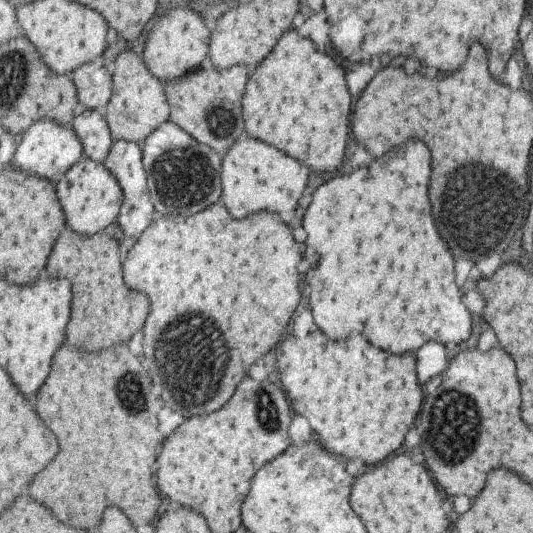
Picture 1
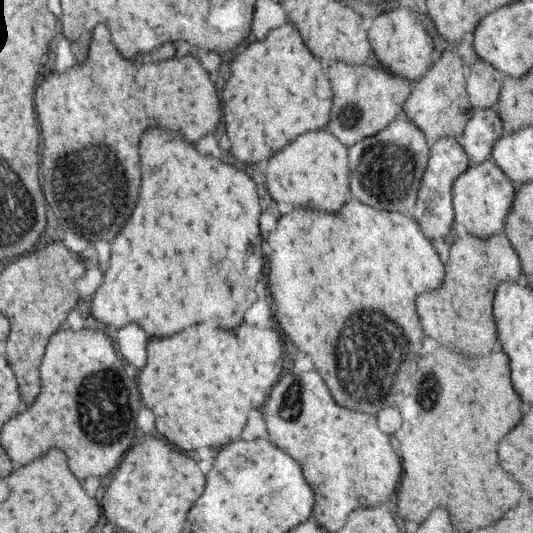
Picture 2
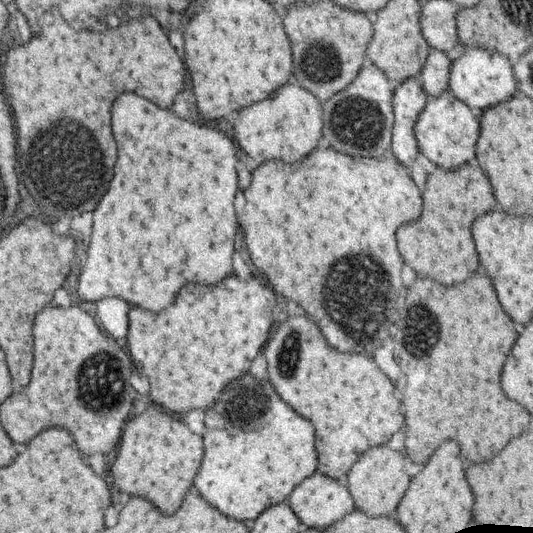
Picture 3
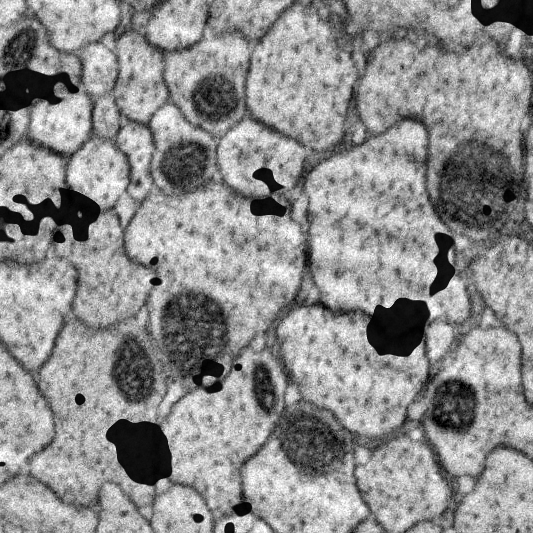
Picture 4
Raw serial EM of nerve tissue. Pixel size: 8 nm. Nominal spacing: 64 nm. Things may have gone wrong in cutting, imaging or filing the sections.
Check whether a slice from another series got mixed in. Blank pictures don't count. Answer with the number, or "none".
none

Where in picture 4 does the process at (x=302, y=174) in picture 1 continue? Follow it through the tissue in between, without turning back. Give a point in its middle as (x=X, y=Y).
(x=256, y=162)

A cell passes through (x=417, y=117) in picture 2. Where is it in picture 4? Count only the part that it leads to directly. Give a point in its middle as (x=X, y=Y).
(x=140, y=92)

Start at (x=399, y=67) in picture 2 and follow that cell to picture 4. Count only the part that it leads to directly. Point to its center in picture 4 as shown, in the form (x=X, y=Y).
(x=182, y=21)

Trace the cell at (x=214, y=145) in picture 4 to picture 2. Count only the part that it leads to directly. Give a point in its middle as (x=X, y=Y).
(x=385, y=170)

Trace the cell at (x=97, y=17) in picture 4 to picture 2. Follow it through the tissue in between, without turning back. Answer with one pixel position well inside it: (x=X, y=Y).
(x=512, y=40)

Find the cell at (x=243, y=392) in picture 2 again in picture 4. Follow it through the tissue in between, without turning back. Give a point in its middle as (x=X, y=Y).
(x=342, y=363)

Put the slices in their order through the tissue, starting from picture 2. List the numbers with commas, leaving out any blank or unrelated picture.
2, 1, 3, 4

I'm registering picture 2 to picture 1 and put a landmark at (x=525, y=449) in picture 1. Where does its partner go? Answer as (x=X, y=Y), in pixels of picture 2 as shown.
(x=31, y=421)

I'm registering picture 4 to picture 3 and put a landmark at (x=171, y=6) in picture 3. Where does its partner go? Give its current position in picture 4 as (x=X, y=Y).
(x=361, y=41)

